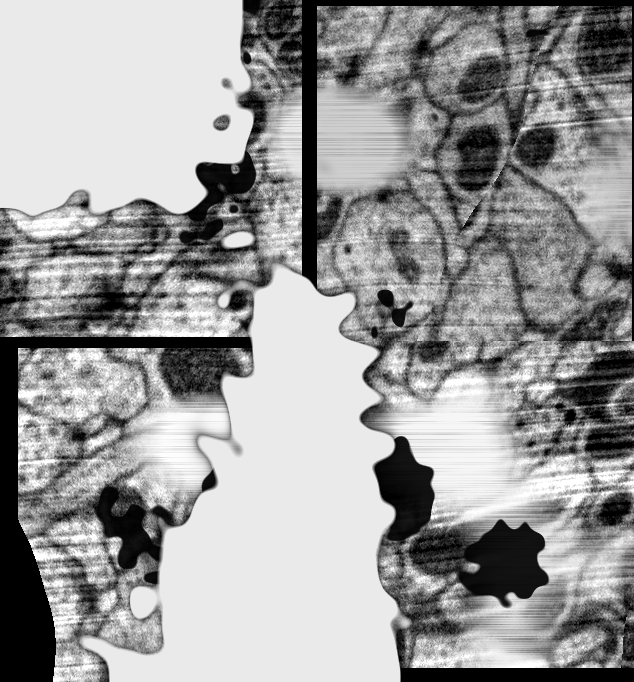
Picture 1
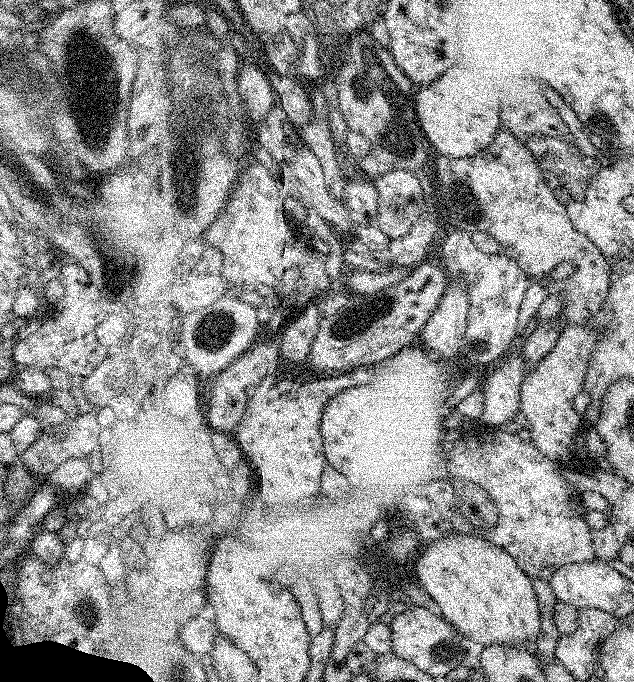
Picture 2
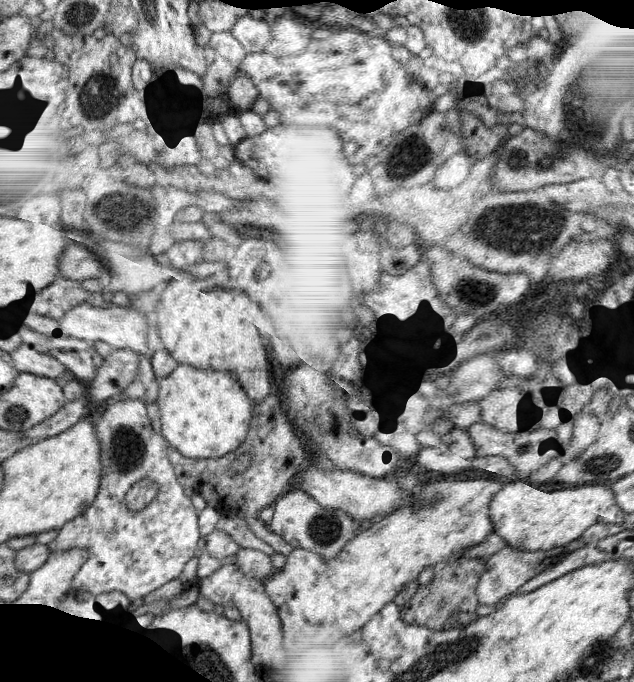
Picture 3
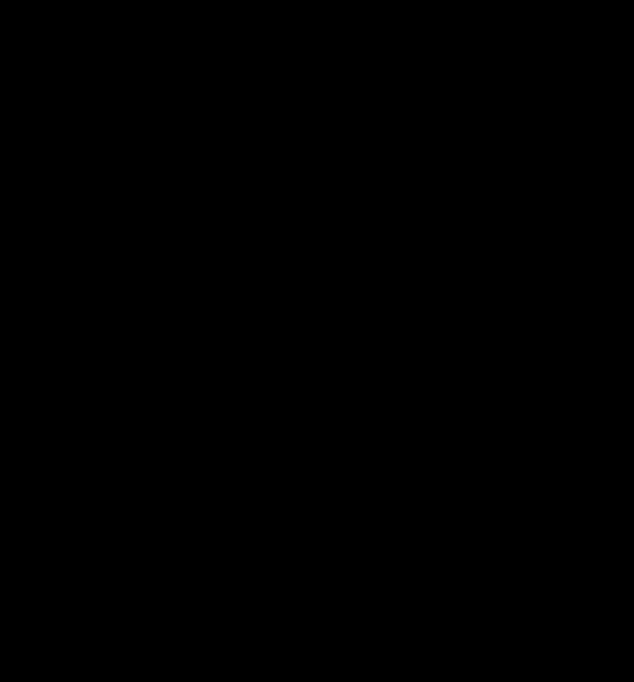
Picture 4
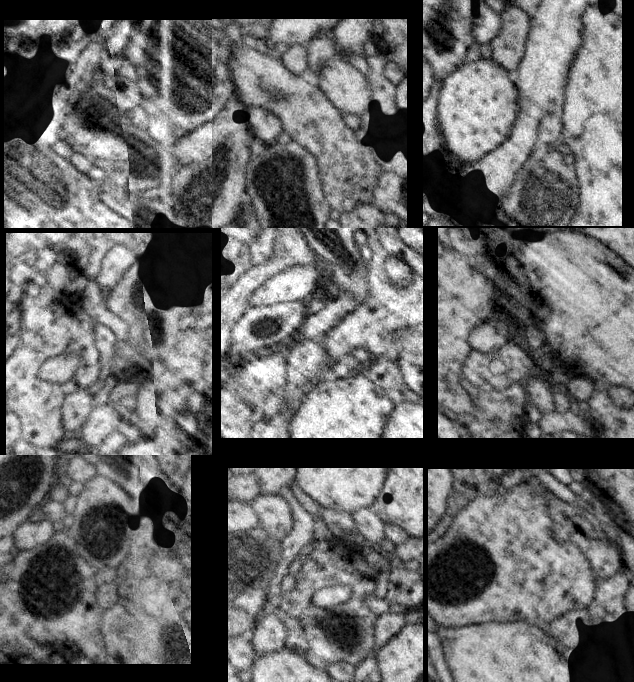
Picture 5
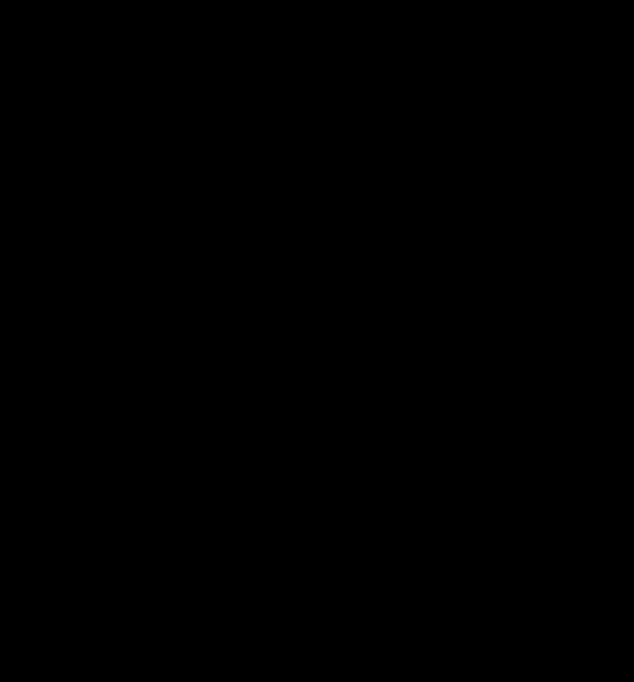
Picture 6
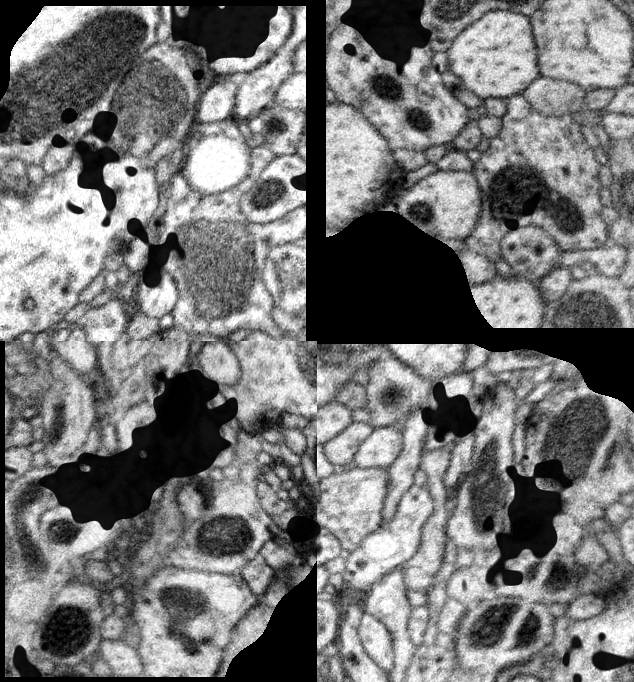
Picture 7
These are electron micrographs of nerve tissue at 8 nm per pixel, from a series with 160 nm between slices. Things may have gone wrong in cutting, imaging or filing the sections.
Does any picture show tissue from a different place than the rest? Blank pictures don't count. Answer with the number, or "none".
1

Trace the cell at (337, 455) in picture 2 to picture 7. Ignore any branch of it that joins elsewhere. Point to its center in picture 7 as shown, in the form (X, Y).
(494, 58)

